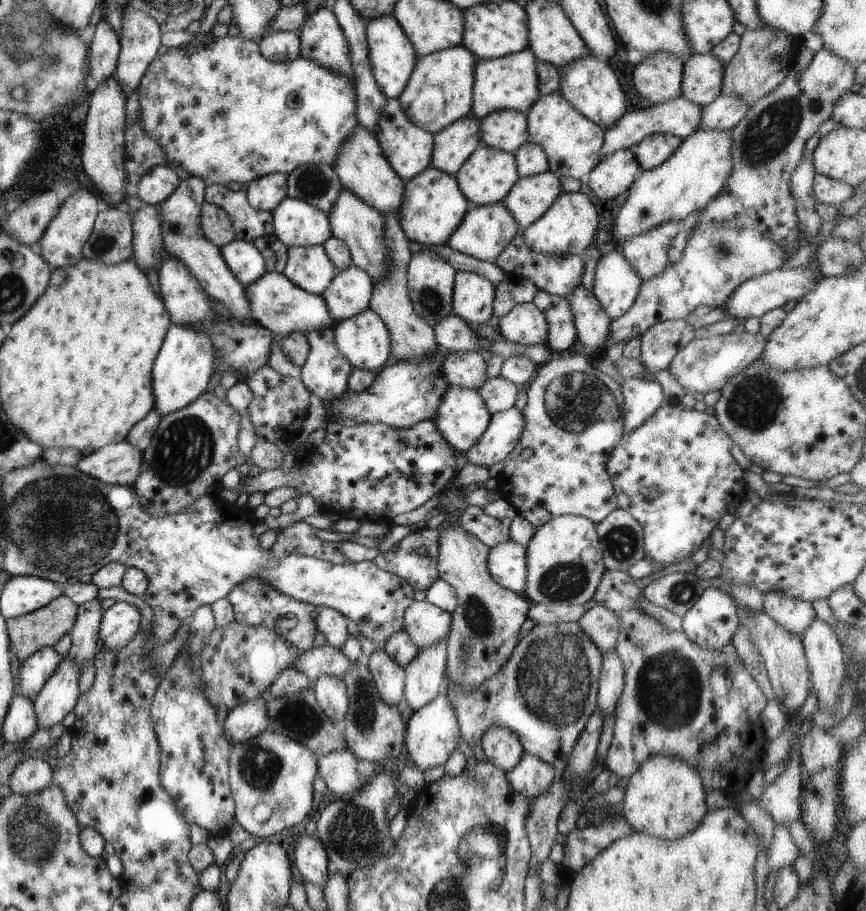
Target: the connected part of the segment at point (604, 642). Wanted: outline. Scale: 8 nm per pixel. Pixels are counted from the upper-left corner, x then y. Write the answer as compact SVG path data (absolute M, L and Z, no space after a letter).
M595 605L583 611L576 623L602 653L614 649L618 635L618 616L616 614L604 609L601 605Z

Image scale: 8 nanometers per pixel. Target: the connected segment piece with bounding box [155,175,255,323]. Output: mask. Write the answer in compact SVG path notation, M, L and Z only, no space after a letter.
M190 175L187 180L181 181L163 202L155 205L160 218L163 248L166 255L175 257L189 269L210 300L221 302L239 323L255 323L248 309L244 286L231 274L220 250L203 236L200 229L199 213L204 203L205 185L206 182L202 178Z

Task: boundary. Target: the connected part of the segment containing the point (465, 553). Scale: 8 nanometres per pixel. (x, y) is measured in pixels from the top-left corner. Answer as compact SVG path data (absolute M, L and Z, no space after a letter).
M454 478L442 488L436 510L444 513L445 520L438 534L436 567L438 578L455 591L456 605L446 634L446 661L443 678L458 683L469 693L493 676L507 662L517 642L517 632L526 619L531 603L523 594L504 589L491 580L487 570L488 548L477 538L465 532L460 525L460 514L466 509L465 492L454 485Z

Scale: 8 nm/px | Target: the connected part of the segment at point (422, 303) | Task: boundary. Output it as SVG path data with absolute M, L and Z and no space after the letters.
M428 247L410 256L406 268L406 287L413 310L431 326L452 312L452 286L454 283L454 268L439 255L430 253Z

